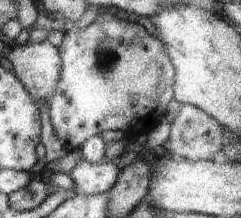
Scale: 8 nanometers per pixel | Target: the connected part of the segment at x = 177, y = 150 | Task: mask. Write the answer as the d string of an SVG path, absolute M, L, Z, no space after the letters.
M183 104L171 124L170 137L164 153L176 159L192 161L221 158L222 126L205 111Z

